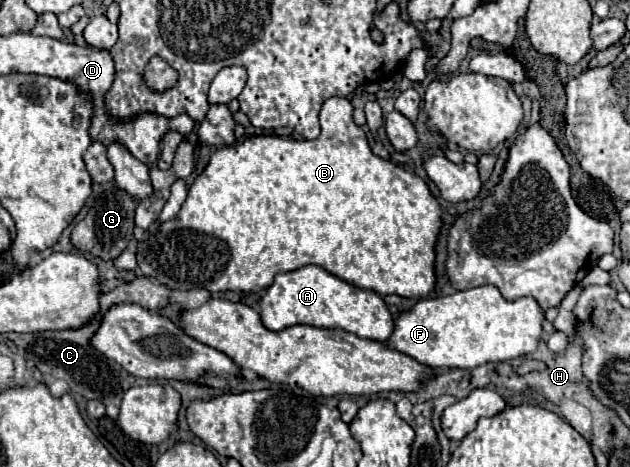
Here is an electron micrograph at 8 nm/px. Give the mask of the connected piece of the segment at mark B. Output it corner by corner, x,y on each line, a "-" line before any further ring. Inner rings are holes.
328,98
319,114
321,132
316,140
284,140
280,136
250,136
242,144
236,146
224,146
218,148
206,170
194,180
194,184
188,190
188,198
182,204
182,210
178,216
170,222
164,222
158,226
146,242
138,244
138,266
144,276
156,278
160,284
166,284
174,290
194,290
194,288
206,288
208,292
258,292
262,288
268,288
276,274
298,270
308,264
316,264
326,268
330,274
358,286
378,292
380,296
386,294
398,294
404,298
422,298
428,296
436,288
436,274
434,274
434,262
436,262
436,240
442,228
442,208
438,200
432,196
430,186
416,176
414,172
408,172
402,164
396,164
392,160
384,160
376,154
372,154
368,138
360,126
352,120
352,104
346,98

